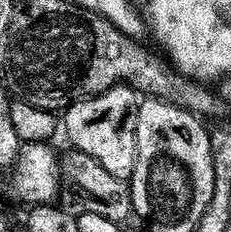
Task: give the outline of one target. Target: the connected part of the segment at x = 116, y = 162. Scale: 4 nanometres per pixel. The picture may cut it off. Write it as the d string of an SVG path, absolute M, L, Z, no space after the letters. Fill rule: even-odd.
M114 86L108 92L93 95L85 100L78 100L64 118L64 134L70 137L69 145L75 150L86 153L96 160L100 167L110 172L123 184L129 183L136 164L134 132L128 128L136 110L135 91L128 86Z

